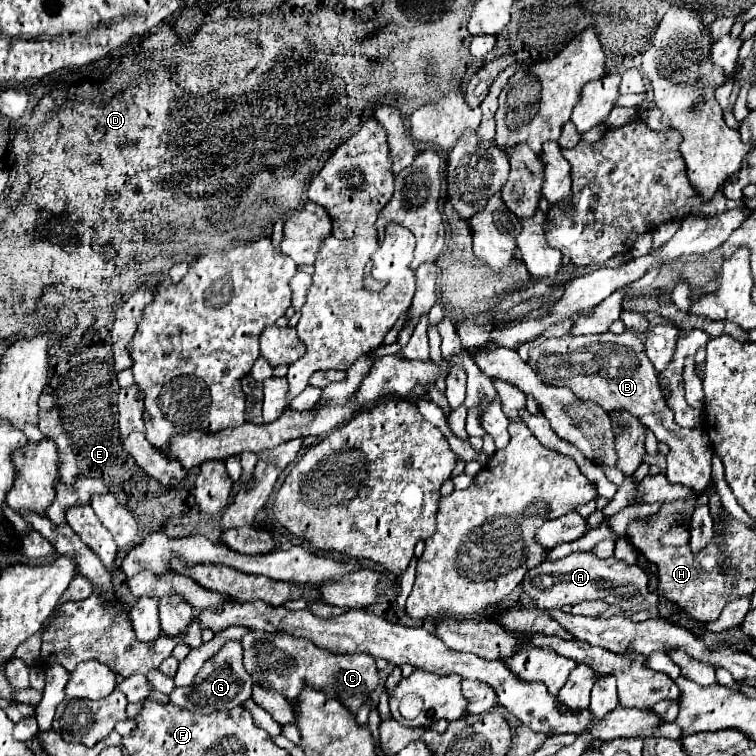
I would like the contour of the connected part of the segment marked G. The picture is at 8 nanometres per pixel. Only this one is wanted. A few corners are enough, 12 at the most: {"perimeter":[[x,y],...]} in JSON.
{"perimeter":[[229,641],[169,693],[193,713],[225,711],[251,699],[239,641]]}

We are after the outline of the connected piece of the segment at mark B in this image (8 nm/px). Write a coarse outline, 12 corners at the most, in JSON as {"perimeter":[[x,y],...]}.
{"perimeter":[[633,331],[565,335],[527,361],[553,387],[627,409],[669,445],[669,481],[703,491],[713,445],[673,421]]}

